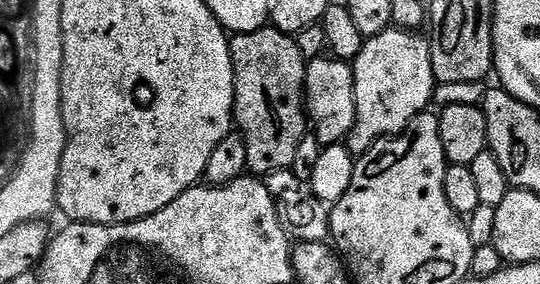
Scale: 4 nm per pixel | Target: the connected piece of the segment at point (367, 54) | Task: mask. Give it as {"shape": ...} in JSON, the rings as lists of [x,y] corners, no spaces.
{"shape":[[[391,28],[378,35],[367,38],[362,51],[351,62],[354,93],[357,99],[357,113],[353,127],[346,138],[346,148],[349,153],[359,155],[364,153],[375,141],[395,137],[402,132],[417,115],[425,112],[432,105],[432,93],[437,87],[434,67],[432,66],[432,46],[427,36],[407,29]]]}

